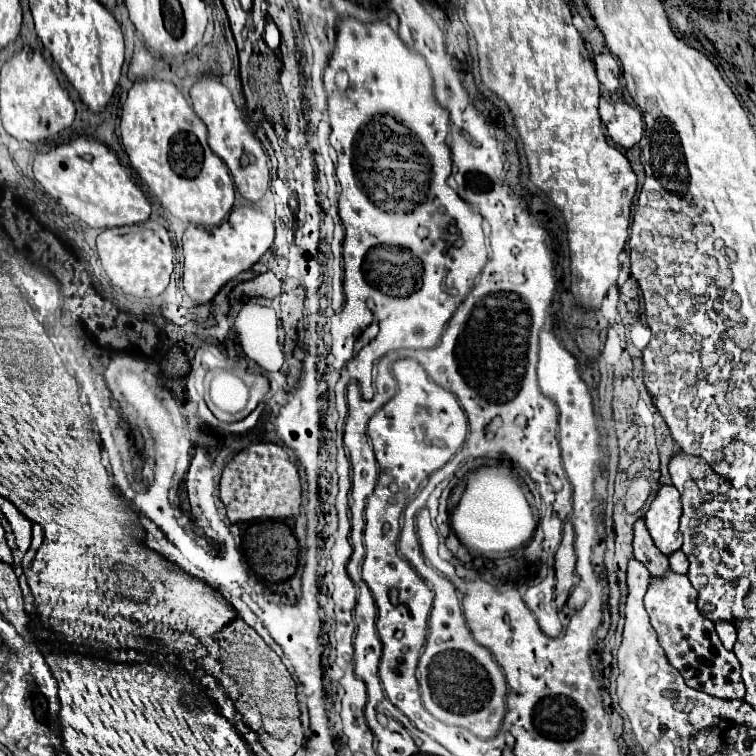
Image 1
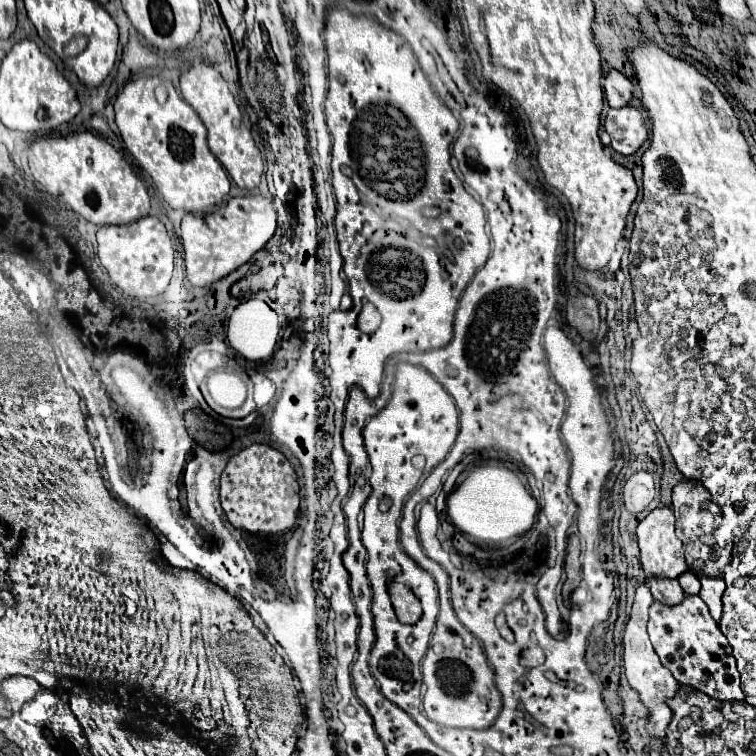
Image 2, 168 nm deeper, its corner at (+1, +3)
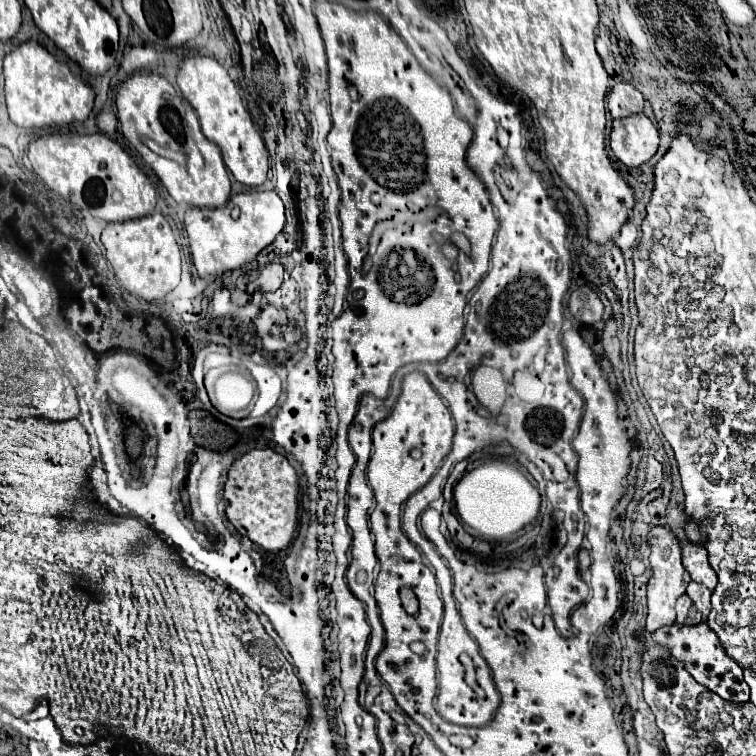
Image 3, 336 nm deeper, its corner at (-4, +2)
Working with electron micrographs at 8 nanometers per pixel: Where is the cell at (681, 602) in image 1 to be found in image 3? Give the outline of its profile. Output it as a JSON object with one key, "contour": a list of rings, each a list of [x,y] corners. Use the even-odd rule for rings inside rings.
{"contour":[[[699,622],[695,626],[685,626],[685,624],[673,624],[673,626],[663,626],[657,628],[651,634],[651,640],[657,646],[669,648],[669,652],[685,666],[685,670],[703,686],[707,686],[711,692],[719,694],[721,698],[729,702],[749,702],[749,686],[743,680],[743,670],[741,666],[725,654],[725,648],[721,646],[721,640],[713,630],[709,630],[707,622]]]}

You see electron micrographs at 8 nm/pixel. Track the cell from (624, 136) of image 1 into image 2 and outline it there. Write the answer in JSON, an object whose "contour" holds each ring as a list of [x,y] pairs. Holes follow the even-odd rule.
{"contour":[[[634,107],[610,109],[604,119],[604,129],[612,139],[612,149],[620,155],[636,153],[648,139],[644,115]]]}

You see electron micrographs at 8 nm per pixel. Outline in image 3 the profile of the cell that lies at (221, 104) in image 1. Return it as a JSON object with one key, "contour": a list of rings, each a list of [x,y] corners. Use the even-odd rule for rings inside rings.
{"contour":[[[193,56],[181,64],[177,84],[183,98],[195,108],[203,134],[221,148],[223,162],[235,180],[245,186],[261,186],[267,180],[269,154],[247,108],[243,106],[235,82],[229,78],[229,72],[213,56]]]}

